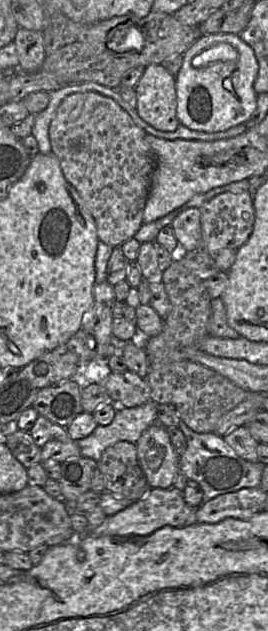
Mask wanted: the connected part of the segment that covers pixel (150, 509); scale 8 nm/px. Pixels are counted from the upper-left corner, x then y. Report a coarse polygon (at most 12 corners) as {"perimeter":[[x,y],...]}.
{"perimeter":[[150,488],[93,536],[146,536],[196,523],[181,490]]}

